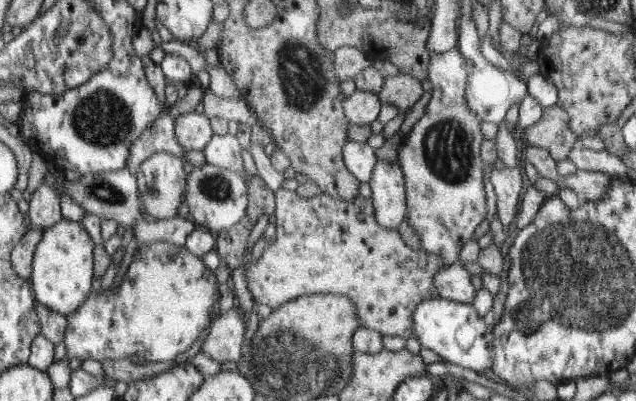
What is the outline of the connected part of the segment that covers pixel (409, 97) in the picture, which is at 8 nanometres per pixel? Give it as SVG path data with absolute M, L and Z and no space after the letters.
M409 75L388 77L383 83L379 97L381 103L393 104L399 112L409 111L423 94L422 83Z

